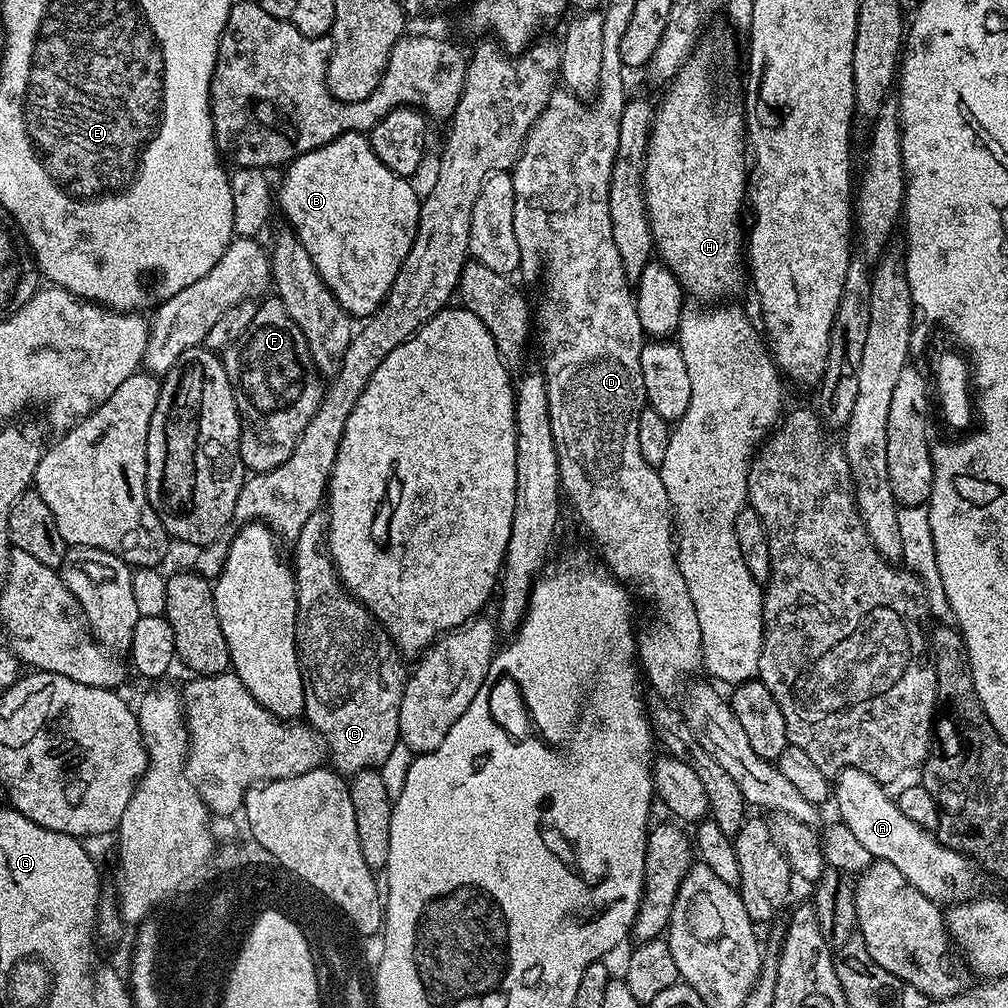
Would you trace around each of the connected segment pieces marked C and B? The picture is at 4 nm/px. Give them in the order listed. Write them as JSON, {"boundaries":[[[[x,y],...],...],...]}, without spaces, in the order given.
{"boundaries":[[[[321,508],[315,511],[309,517],[309,521],[302,526],[302,530],[299,531],[299,536],[292,546],[294,548],[294,558],[292,557],[293,576],[296,580],[296,653],[300,659],[300,673],[302,674],[302,682],[304,683],[303,719],[311,724],[313,730],[323,738],[327,755],[330,757],[331,767],[341,774],[351,774],[361,772],[367,768],[379,769],[386,762],[386,758],[389,757],[390,752],[394,750],[394,746],[401,743],[398,714],[402,706],[406,668],[404,672],[404,664],[400,661],[402,659],[401,653],[398,651],[396,645],[392,643],[392,640],[388,636],[388,631],[384,629],[384,625],[374,618],[372,611],[361,600],[355,600],[341,583],[336,572],[336,567],[333,566],[332,558],[328,552],[328,530],[328,514],[325,509]]],[[[347,132],[342,134],[336,140],[330,141],[326,146],[322,146],[318,150],[310,150],[306,154],[299,156],[297,160],[291,161],[283,169],[283,172],[284,181],[281,182],[280,188],[278,184],[279,211],[281,208],[284,211],[285,218],[293,224],[289,225],[294,229],[296,237],[302,242],[302,246],[306,246],[306,254],[310,254],[310,258],[314,262],[322,282],[326,282],[326,286],[332,291],[336,301],[348,311],[349,316],[353,318],[367,318],[371,316],[386,298],[394,278],[398,278],[398,270],[402,266],[406,254],[410,254],[410,246],[414,246],[414,238],[418,230],[418,218],[420,217],[421,197],[419,195],[416,196],[415,190],[412,189],[413,181],[394,174],[386,166],[382,166],[382,162],[378,162],[378,154],[374,154],[367,135],[363,132]]]]}

